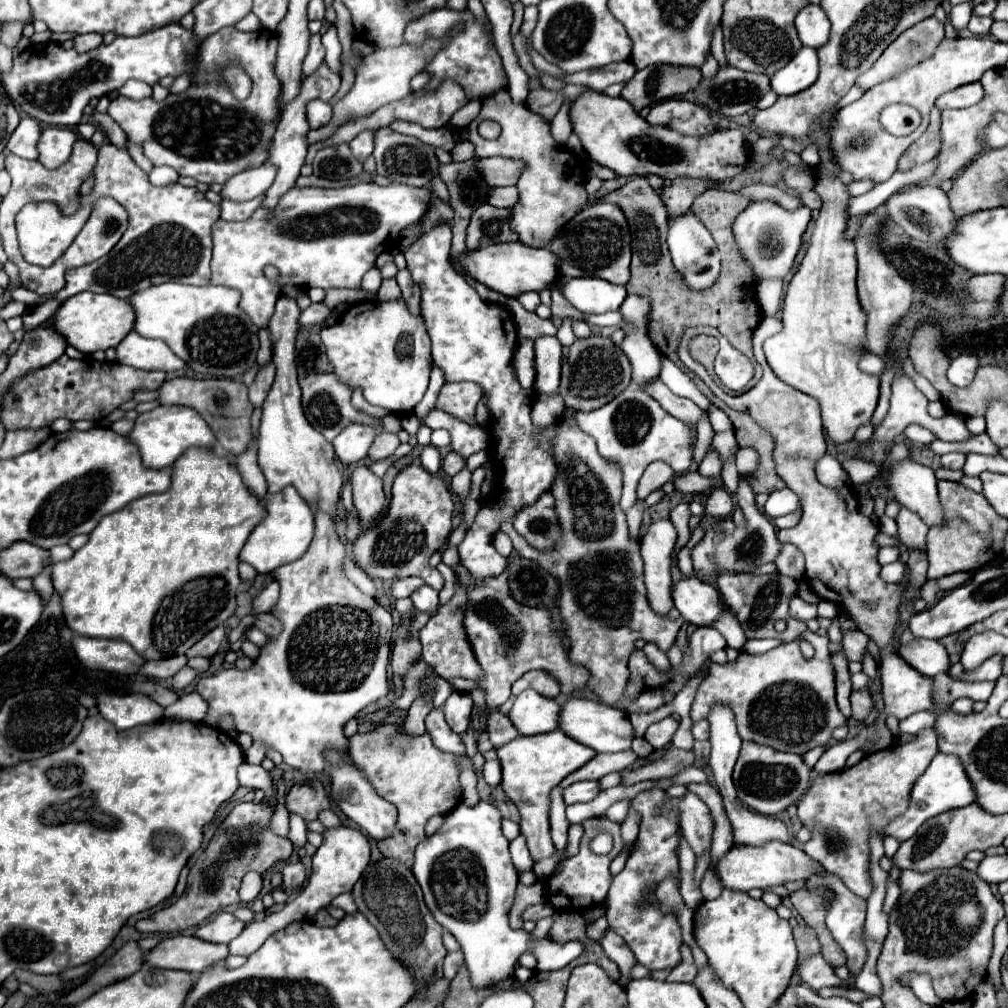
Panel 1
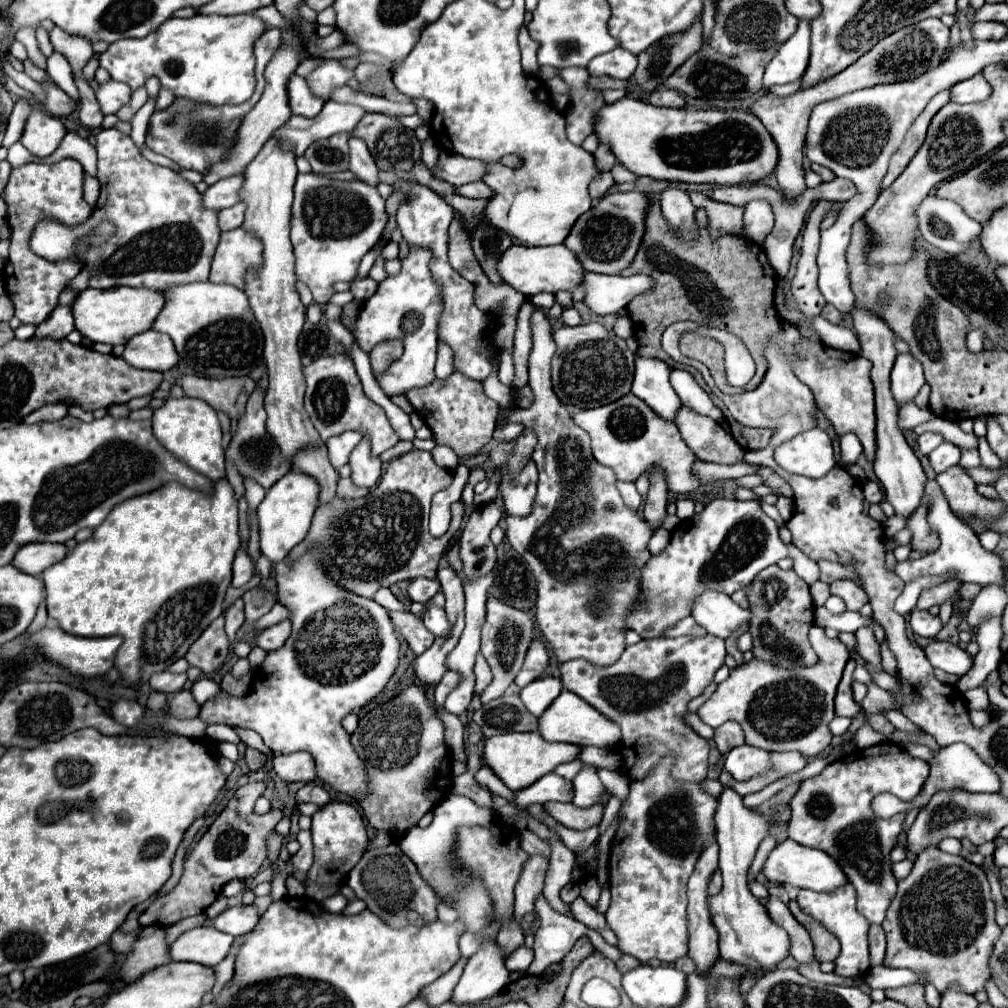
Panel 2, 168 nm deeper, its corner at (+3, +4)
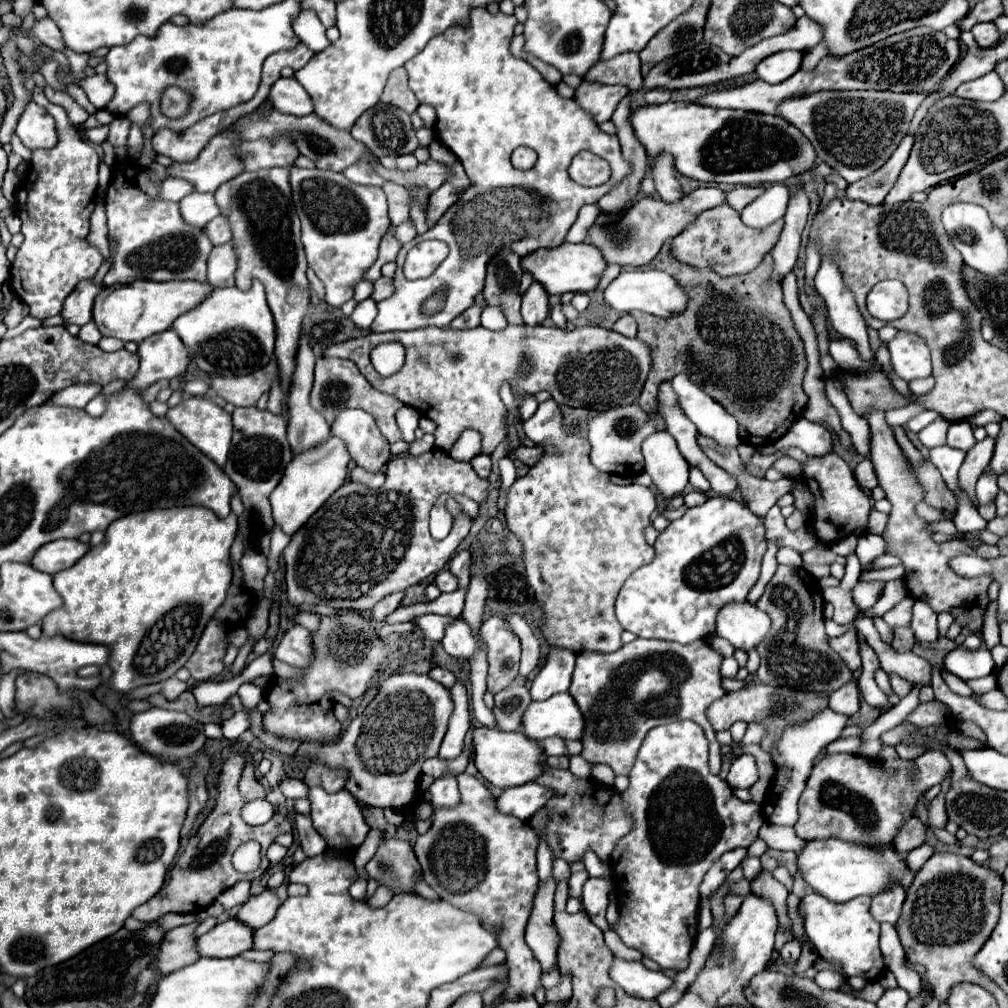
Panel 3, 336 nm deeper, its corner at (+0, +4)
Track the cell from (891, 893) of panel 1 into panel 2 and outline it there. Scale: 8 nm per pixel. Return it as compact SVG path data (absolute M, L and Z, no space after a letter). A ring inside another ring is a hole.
M902 860L902 862L896 862L892 868L894 868L894 878L896 880L900 880L900 878L906 878L908 874L910 874L910 870L912 870L912 864L914 864L914 860Z

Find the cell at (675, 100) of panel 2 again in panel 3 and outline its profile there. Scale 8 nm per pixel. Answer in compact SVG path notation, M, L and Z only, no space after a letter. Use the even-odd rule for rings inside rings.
M653 88L653 90L645 92L647 104L665 104L665 102L669 102L669 98L671 98L671 92L665 88Z

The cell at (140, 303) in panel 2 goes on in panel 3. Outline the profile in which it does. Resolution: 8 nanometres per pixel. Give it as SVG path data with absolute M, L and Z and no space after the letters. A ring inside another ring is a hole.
M137 280L127 286L119 286L107 294L97 296L95 308L93 308L93 320L103 336L121 338L125 342L141 342L153 334L165 332L171 328L173 320L187 312L189 308L195 308L195 304L201 304L205 296L213 290L213 284L209 282L197 282L197 280L167 280L167 282L151 282L151 280Z

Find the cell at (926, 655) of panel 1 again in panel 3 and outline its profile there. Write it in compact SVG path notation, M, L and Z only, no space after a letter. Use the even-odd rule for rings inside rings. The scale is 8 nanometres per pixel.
M957 648L945 656L945 668L959 676L961 680L971 680L989 676L995 670L995 662L987 648L979 650Z

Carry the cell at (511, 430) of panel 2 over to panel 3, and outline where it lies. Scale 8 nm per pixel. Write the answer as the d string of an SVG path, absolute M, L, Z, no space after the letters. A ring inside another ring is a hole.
M527 394L527 396L523 396L521 398L521 406L519 406L520 410L520 422L524 422L529 418L529 416L533 416L535 414L535 410L537 410L537 406L539 406L539 402L535 400L535 396L531 396L531 394Z

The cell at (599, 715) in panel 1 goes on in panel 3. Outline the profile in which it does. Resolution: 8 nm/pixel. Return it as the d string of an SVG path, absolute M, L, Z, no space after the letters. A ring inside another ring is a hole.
M567 692L551 696L545 702L531 702L521 724L523 734L537 742L549 736L581 740L583 734L583 716Z

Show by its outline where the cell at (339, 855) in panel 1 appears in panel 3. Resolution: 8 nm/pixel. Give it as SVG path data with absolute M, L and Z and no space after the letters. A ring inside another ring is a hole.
M309 788L309 802L311 802L313 826L327 840L329 848L355 852L355 848L361 846L361 842L365 840L365 836L369 832L369 826L363 820L363 814L359 810L357 800L347 790L339 790L339 792L329 794L323 788Z

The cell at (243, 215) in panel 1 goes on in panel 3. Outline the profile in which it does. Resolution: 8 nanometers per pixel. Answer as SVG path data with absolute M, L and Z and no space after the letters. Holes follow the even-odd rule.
M217 216L213 218L205 228L205 234L209 236L209 240L213 242L213 246L219 246L219 244L225 244L231 240L231 230L229 230L229 224L223 216Z

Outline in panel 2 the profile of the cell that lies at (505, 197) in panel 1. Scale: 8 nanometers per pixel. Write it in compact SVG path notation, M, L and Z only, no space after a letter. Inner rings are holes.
M472 182L472 184L464 184L464 186L458 186L456 192L460 196L468 196L468 198L492 198L494 196L494 190L490 190L484 182Z

